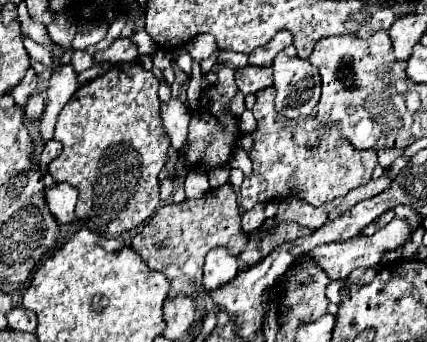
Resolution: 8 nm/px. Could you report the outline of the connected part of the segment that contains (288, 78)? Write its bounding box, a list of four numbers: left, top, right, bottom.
[272,53,322,119]

